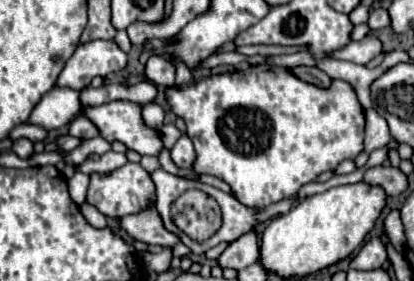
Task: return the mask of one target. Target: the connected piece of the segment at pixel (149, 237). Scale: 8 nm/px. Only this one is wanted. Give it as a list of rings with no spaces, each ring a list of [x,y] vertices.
[[[151,206],[151,210],[141,210],[139,214],[125,216],[121,220],[121,228],[127,230],[127,234],[135,240],[143,240],[147,244],[175,246],[179,242],[179,236],[163,226],[155,206]]]

